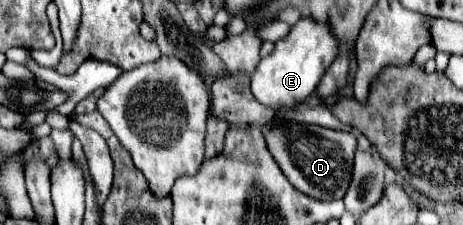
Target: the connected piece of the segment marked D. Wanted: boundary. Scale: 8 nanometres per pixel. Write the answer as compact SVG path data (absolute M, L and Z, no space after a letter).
M270 121L262 127L268 151L280 165L288 181L304 195L318 201L342 199L350 177L356 151L356 137L350 131L334 131L318 125L300 125L290 121Z

